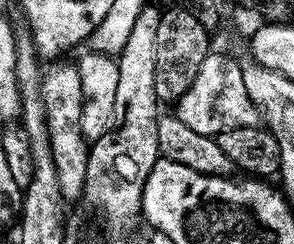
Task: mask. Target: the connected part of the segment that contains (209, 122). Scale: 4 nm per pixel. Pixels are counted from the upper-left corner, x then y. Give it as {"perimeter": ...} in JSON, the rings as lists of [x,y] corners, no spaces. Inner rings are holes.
{"perimeter":[[[216,50],[209,51],[190,90],[186,90],[186,94],[180,96],[174,114],[179,120],[186,122],[190,130],[213,138],[220,132],[238,126],[257,126],[262,120],[260,109],[252,101],[250,94],[246,94],[243,67]]]}

